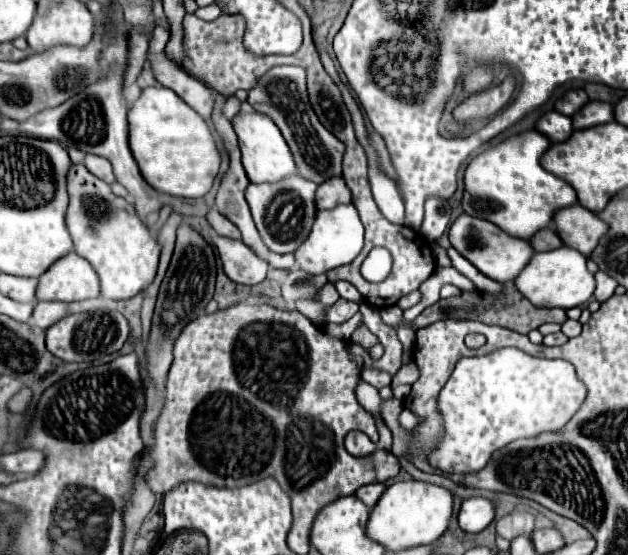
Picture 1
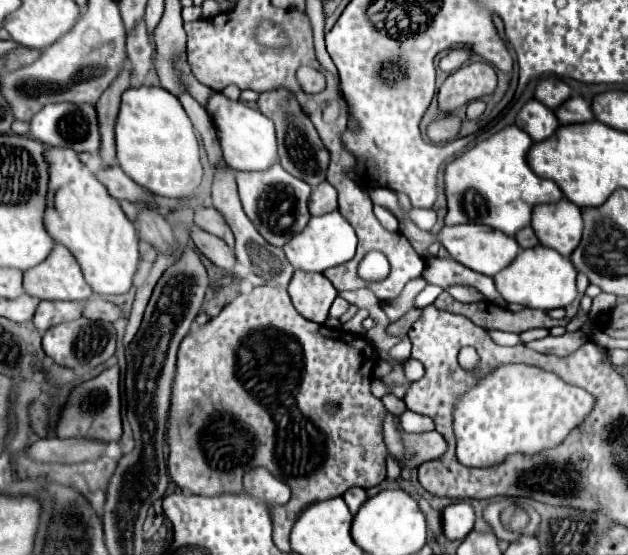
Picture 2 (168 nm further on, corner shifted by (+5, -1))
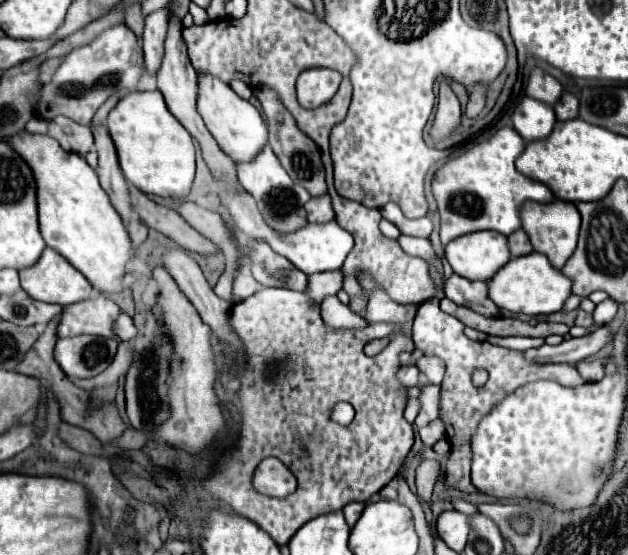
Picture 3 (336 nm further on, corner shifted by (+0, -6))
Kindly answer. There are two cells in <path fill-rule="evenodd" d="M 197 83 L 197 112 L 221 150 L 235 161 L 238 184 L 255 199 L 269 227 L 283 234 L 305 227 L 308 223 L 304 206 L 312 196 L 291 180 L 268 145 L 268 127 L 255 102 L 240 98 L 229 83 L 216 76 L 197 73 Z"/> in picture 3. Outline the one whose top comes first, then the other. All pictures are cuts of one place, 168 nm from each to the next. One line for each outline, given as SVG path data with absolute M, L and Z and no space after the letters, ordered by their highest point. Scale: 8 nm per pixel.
M197 73L197 83L197 112L221 150L235 163L249 162L255 158L268 145L268 127L265 126L259 110L255 108L255 102L240 98L229 87L229 83L216 76Z
M269 145L264 146L249 162L236 163L236 175L238 184L250 194L250 198L255 199L263 219L274 231L288 234L308 224L304 206L312 196L291 180Z

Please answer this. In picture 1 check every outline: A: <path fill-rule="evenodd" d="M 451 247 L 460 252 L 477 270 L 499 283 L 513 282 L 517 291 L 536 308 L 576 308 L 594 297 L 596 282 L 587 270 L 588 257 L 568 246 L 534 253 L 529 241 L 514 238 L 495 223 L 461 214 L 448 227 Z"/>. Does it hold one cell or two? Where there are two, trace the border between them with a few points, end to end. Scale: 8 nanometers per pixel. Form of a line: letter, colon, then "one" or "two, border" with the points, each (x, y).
A: two, border (534, 253), (524, 267), (512, 281)

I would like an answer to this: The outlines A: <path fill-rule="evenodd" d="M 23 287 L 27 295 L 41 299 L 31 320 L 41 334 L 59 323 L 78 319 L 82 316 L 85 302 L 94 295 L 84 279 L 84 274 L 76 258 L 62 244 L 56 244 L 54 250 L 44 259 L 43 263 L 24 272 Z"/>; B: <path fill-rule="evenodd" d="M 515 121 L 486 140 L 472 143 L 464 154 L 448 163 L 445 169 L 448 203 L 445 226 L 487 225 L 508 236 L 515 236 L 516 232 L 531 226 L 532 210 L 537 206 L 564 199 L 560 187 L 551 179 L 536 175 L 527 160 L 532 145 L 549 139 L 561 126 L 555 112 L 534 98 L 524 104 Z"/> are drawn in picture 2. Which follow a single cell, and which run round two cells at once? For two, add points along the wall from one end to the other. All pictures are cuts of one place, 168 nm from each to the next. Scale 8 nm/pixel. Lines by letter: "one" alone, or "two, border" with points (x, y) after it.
A: two, border (41, 300), (82, 300), (84, 302)
B: two, border (514, 124), (525, 132), (535, 141)

